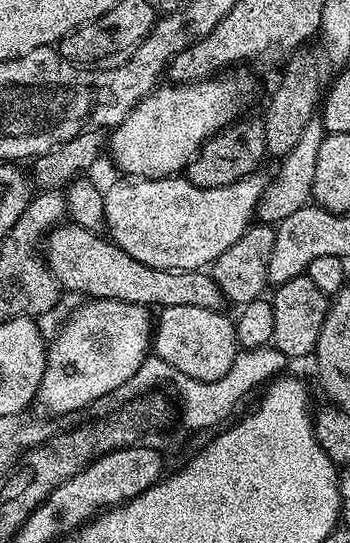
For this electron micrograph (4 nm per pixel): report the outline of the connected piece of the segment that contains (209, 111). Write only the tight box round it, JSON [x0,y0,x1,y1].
[107,76,253,178]

